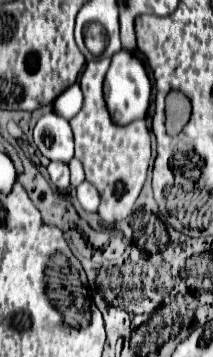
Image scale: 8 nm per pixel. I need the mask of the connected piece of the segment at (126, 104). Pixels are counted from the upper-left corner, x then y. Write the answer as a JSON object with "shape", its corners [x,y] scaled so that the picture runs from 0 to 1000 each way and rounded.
{"shape":[[[563,140],[526,157],[526,179],[507,190],[507,207],[498,207],[498,224],[488,224],[488,280],[498,280],[498,297],[507,297],[507,314],[535,325],[554,319],[545,331],[545,347],[610,347],[620,336],[648,336],[648,331],[676,331],[685,325],[685,308],[704,297],[704,269],[714,269],[714,235],[704,235],[704,218],[676,196],[676,179],[648,168],[638,151],[610,151],[592,140]]]}

